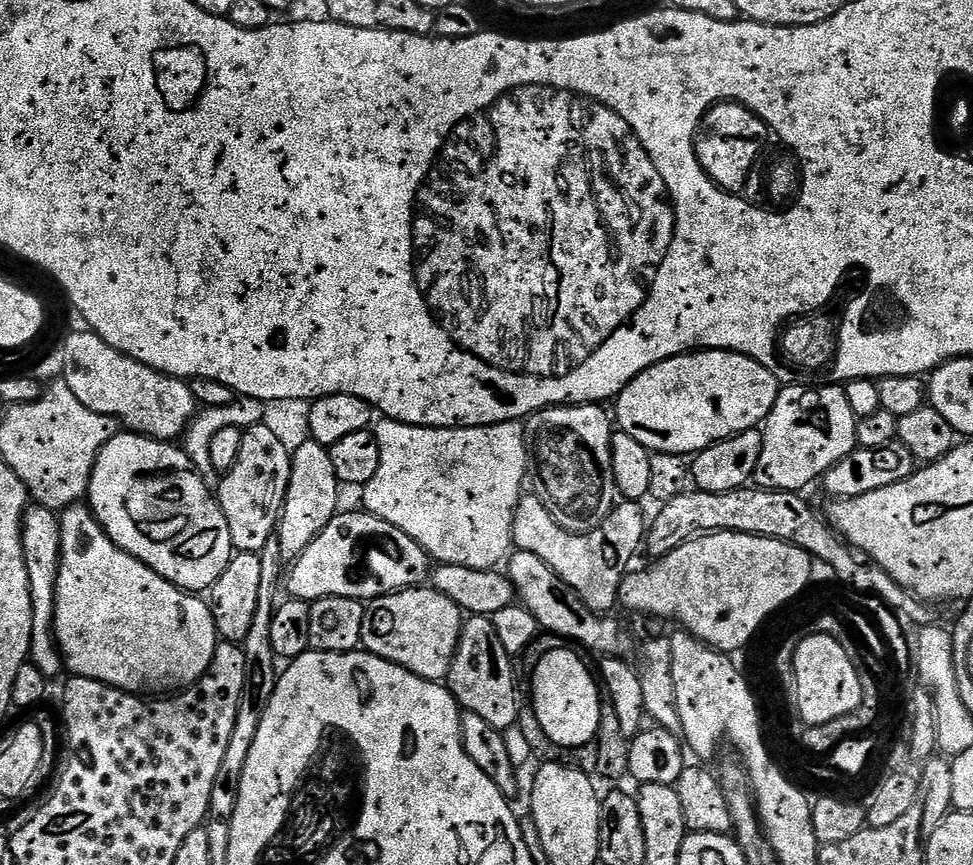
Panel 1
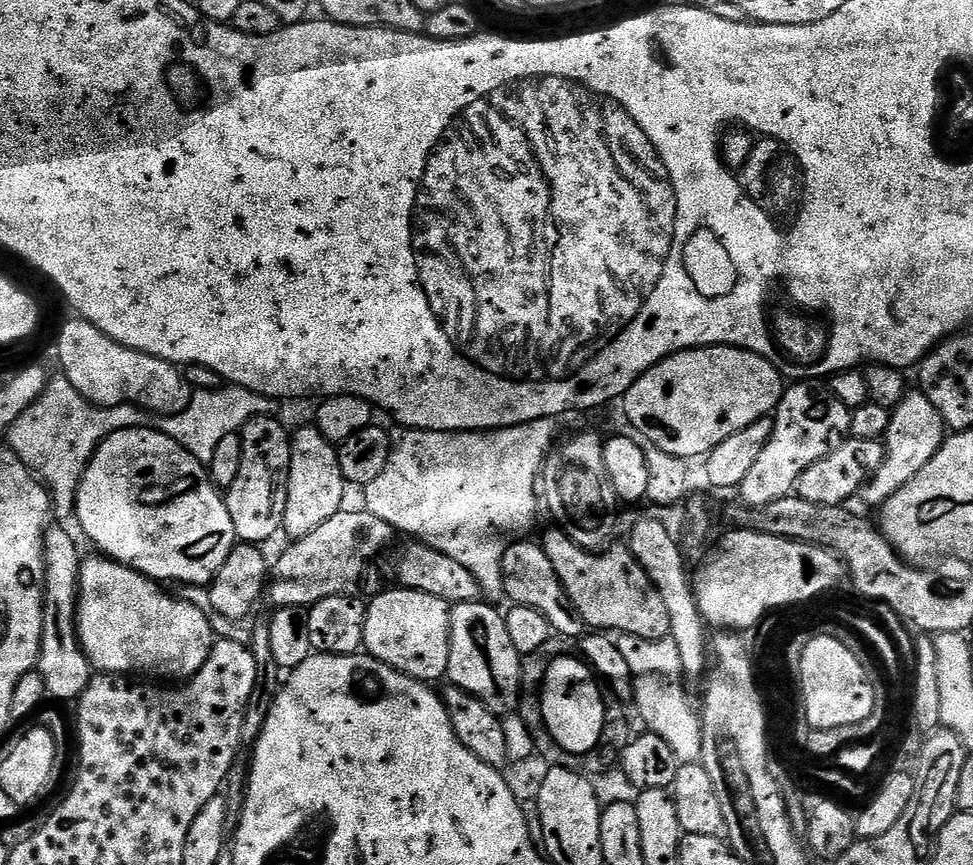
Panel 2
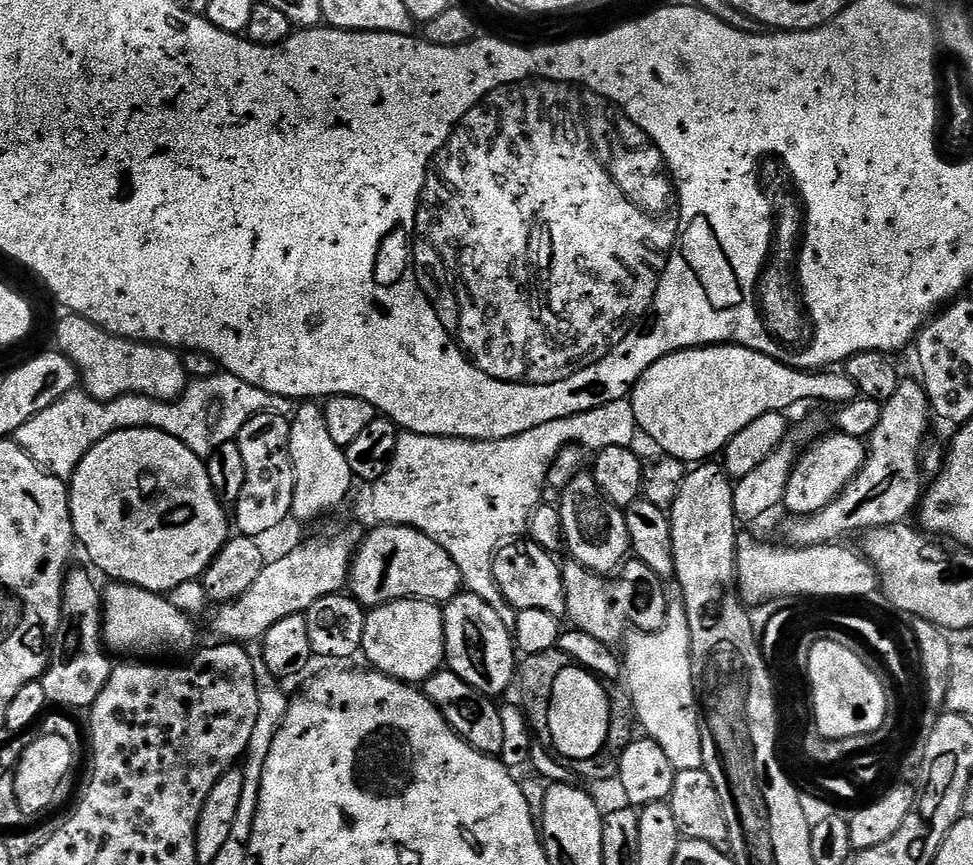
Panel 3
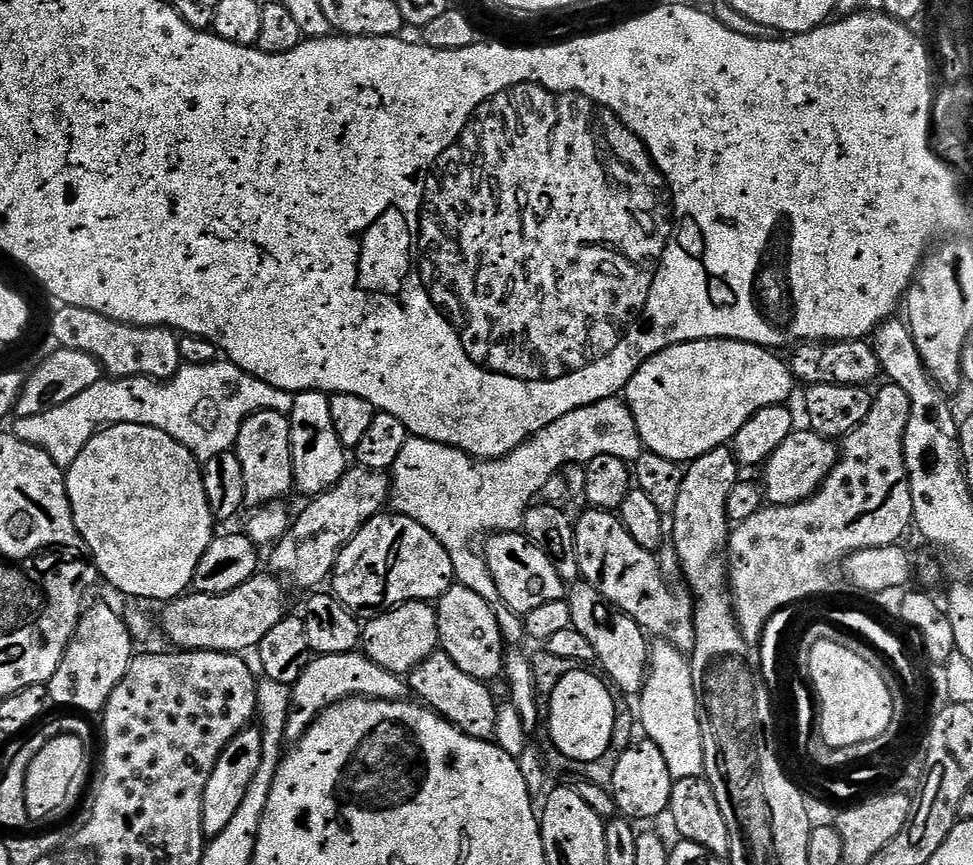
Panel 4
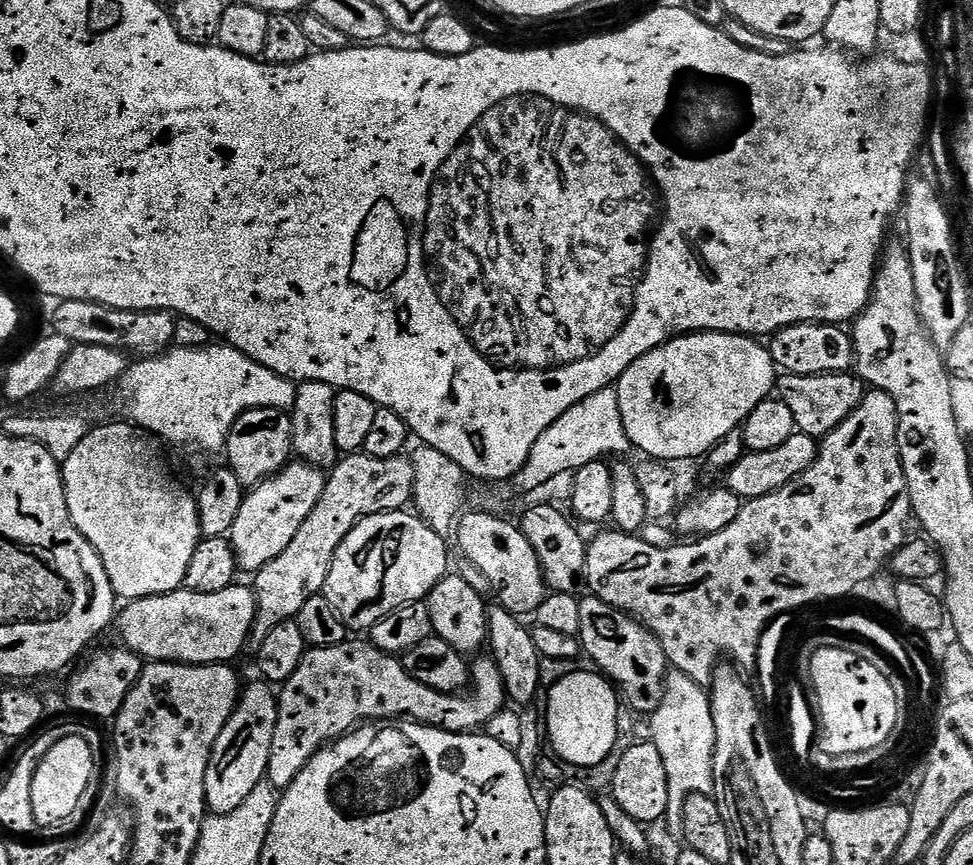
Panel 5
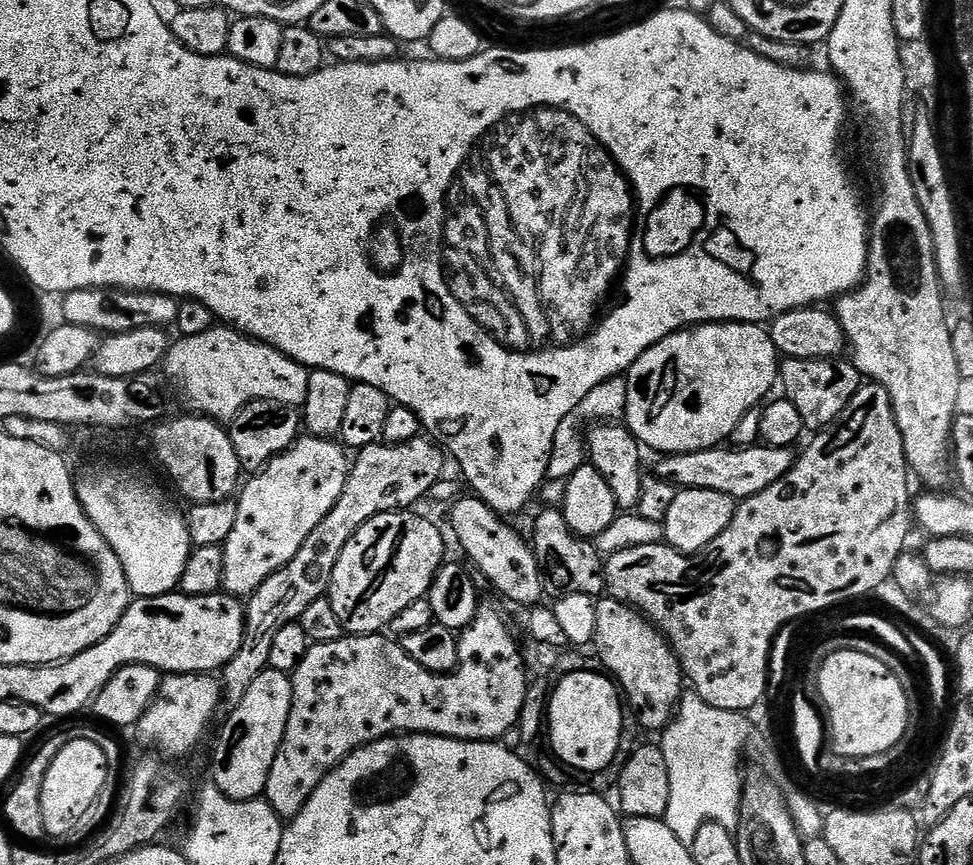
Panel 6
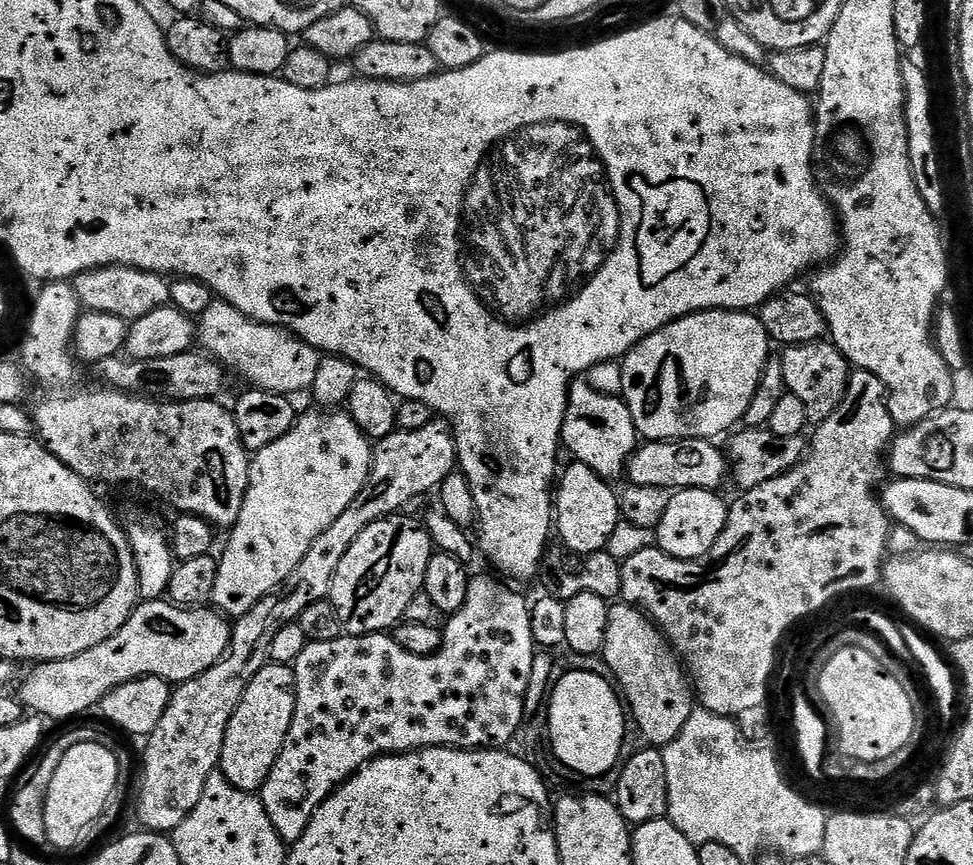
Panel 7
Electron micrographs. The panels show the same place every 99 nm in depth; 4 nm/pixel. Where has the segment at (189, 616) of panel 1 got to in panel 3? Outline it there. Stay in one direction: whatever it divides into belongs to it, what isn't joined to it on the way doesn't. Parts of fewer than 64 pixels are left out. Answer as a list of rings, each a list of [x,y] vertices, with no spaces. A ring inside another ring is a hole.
[[[112,582],[109,585],[102,592],[102,619],[104,642],[113,653],[121,652],[124,658],[164,658],[167,652],[191,653],[197,647],[196,632],[187,614],[171,604],[167,595],[148,592],[133,584]]]

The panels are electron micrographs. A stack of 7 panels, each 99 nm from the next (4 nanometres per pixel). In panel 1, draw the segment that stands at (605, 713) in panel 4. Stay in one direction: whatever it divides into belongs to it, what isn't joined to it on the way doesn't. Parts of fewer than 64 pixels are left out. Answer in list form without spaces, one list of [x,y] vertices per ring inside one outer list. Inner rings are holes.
[[[556,648],[553,652],[541,655],[536,661],[536,668],[530,673],[532,679],[532,699],[530,705],[537,712],[538,722],[546,736],[562,748],[583,749],[597,739],[599,730],[600,684],[597,677],[584,665],[584,660],[568,648]]]

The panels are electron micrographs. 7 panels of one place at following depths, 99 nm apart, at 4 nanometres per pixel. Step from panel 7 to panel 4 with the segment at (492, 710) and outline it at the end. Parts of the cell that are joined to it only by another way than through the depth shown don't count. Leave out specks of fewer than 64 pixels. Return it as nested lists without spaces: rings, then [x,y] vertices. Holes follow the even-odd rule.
[[[363,651],[346,654],[330,654],[309,659],[306,670],[291,685],[292,705],[286,722],[285,741],[295,742],[306,734],[308,727],[325,712],[331,704],[339,700],[349,700],[351,696],[366,696],[373,700],[403,700],[410,689],[397,673],[378,666],[365,656]]]

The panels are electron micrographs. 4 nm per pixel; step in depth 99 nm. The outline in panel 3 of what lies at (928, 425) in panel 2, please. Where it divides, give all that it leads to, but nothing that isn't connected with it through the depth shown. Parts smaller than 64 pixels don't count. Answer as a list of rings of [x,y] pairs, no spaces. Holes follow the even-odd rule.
[[[901,379],[898,390],[894,390],[894,398],[882,406],[882,418],[878,418],[878,426],[874,426],[866,444],[868,457],[862,470],[834,502],[814,514],[793,519],[788,528],[787,543],[802,548],[811,544],[830,544],[851,532],[907,521],[922,499],[922,449],[925,447],[924,435],[928,432],[928,416],[932,415],[932,405],[919,379]]]

